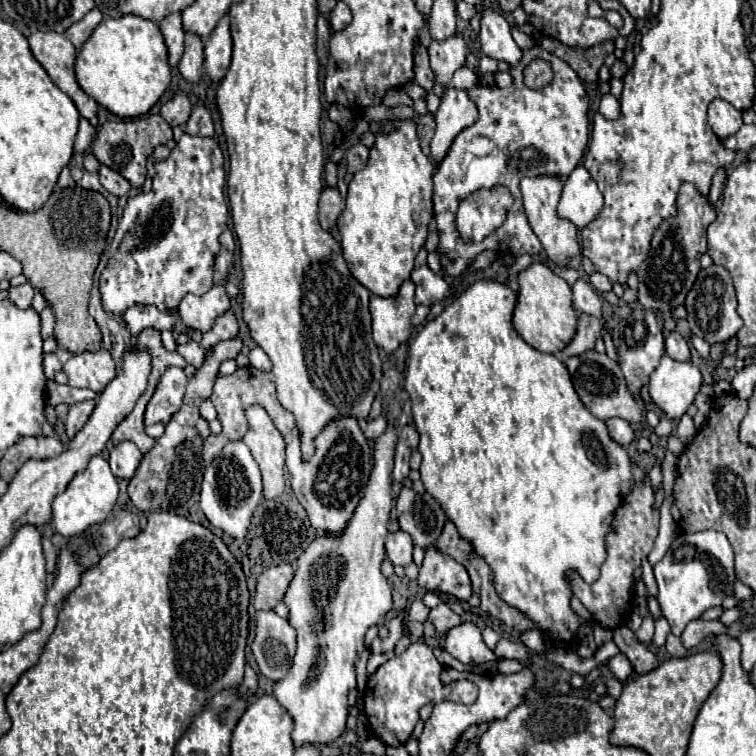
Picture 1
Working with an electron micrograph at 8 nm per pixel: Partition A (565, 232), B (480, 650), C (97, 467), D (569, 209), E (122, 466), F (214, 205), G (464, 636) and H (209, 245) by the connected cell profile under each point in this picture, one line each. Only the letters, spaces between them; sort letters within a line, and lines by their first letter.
A
B G
C
D
E
F H

